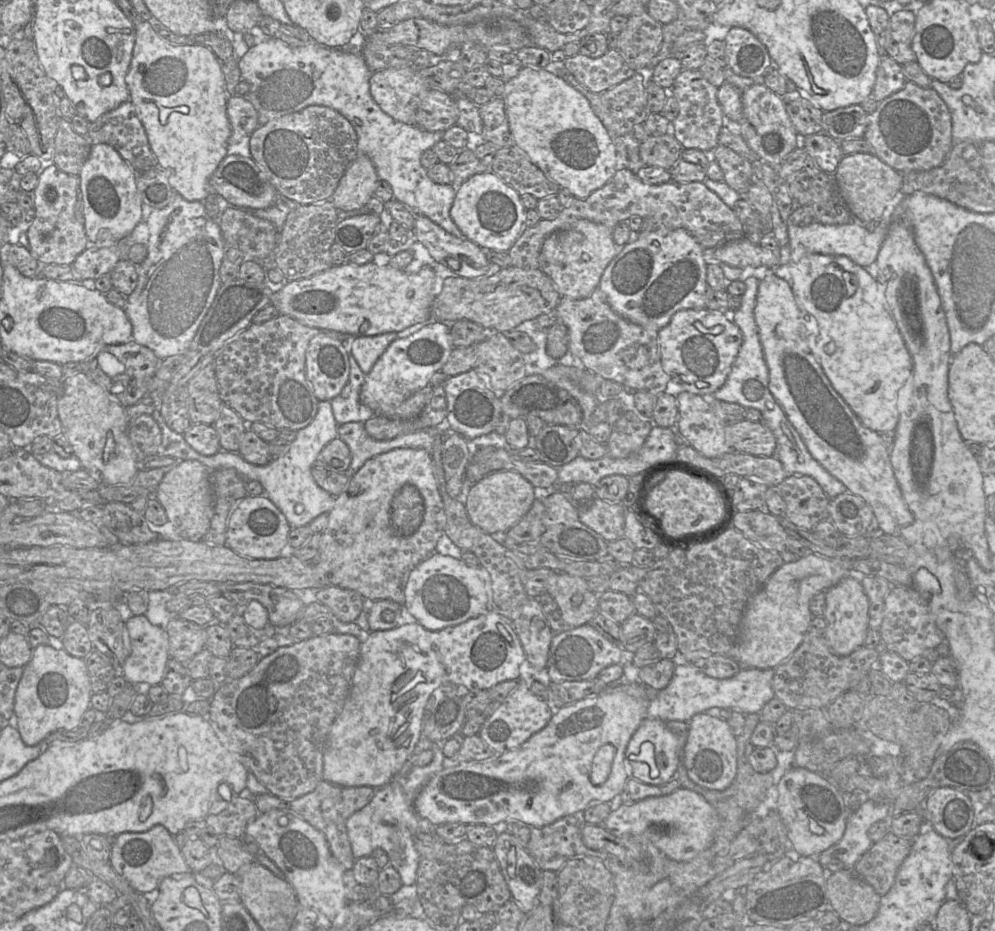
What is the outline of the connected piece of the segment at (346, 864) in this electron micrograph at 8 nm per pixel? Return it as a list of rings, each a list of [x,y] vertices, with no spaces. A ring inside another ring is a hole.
[[[321,780],[315,789],[294,800],[284,800],[271,793],[255,796],[258,813],[272,809],[292,812],[301,817],[317,830],[321,831],[329,844],[331,854],[345,871],[351,871],[355,863],[351,844],[346,830],[346,820],[356,811],[365,807],[373,798],[376,789],[368,786],[343,787]]]

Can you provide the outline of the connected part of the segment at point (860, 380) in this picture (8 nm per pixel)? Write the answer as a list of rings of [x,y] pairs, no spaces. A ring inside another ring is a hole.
[[[746,237],[719,245],[708,252],[709,260],[718,260],[737,268],[766,266],[786,280],[803,310],[817,321],[819,334],[815,343],[816,359],[833,389],[842,397],[863,426],[878,433],[894,432],[898,421],[898,393],[912,376],[913,362],[883,292],[882,285],[864,267],[842,255],[806,254],[797,262],[780,265],[780,258],[764,251]]]

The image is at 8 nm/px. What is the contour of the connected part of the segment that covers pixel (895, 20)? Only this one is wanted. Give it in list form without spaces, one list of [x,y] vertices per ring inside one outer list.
[[[904,8],[890,15],[885,53],[900,65],[916,61],[912,49],[915,18],[914,8]]]

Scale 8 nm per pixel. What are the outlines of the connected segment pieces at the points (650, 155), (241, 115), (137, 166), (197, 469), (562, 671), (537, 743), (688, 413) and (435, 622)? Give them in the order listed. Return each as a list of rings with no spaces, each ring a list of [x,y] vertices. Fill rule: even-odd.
[[[649,135],[640,143],[640,158],[646,166],[671,170],[681,159],[683,147],[674,135]]]
[[[231,95],[227,100],[227,116],[231,125],[228,145],[248,139],[259,126],[258,114],[252,103],[244,97]]]
[[[130,100],[91,122],[86,136],[92,145],[105,143],[114,147],[136,174],[157,166],[157,160],[150,148],[145,128]]]
[[[184,460],[172,467],[157,487],[154,497],[164,508],[173,530],[182,539],[200,541],[214,515],[214,494],[210,470],[197,460]]]
[[[588,623],[559,634],[553,634],[547,670],[553,683],[594,680],[604,668],[618,664],[621,660],[621,649]]]
[[[614,684],[596,696],[554,709],[546,727],[533,734],[519,747],[496,754],[487,761],[463,762],[443,768],[422,788],[413,802],[413,808],[421,818],[435,826],[445,823],[492,826],[499,822],[515,822],[541,828],[564,816],[581,814],[590,804],[609,803],[622,793],[627,782],[625,751],[631,737],[646,718],[648,702],[646,699],[628,695],[621,690],[620,684]],[[605,744],[615,747],[612,768],[603,784],[593,785],[590,781],[592,761],[598,749]]]
[[[680,392],[676,396],[678,418],[674,428],[675,434],[680,433],[700,454],[717,458],[736,451],[726,441],[727,423],[715,412],[709,398]]]
[[[434,552],[408,576],[404,608],[429,631],[439,631],[476,618],[490,610],[491,576],[482,566],[471,567],[462,559]]]

